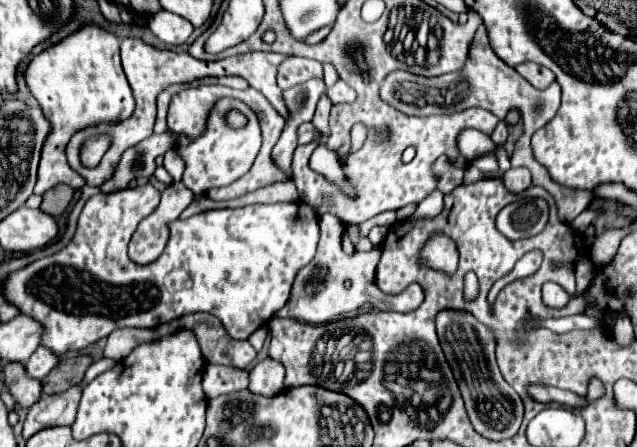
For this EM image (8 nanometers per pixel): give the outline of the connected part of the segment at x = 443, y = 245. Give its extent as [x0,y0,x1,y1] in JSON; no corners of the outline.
[422,236,458,274]

